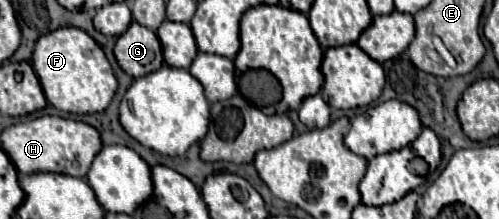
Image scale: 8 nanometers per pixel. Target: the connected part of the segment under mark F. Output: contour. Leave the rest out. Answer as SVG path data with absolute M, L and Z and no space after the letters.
M61 27L41 37L33 51L33 69L41 81L47 101L67 113L89 115L101 113L109 107L117 91L117 77L93 37L77 27Z

